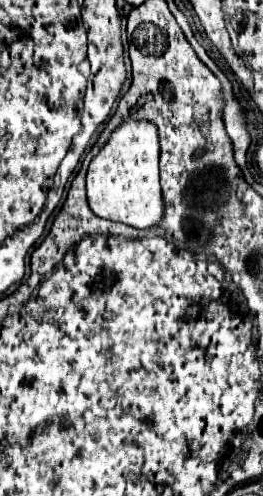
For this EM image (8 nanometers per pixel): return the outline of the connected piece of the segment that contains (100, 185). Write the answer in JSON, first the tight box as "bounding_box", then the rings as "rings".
{"bounding_box":[87,122,165,228],"rings":[[[125,122],[111,134],[107,146],[103,146],[103,150],[89,164],[87,198],[89,198],[91,210],[99,218],[123,222],[133,228],[151,228],[163,218],[165,204],[163,204],[163,194],[161,194],[161,186],[159,186],[159,136],[157,136],[155,124]]]}

